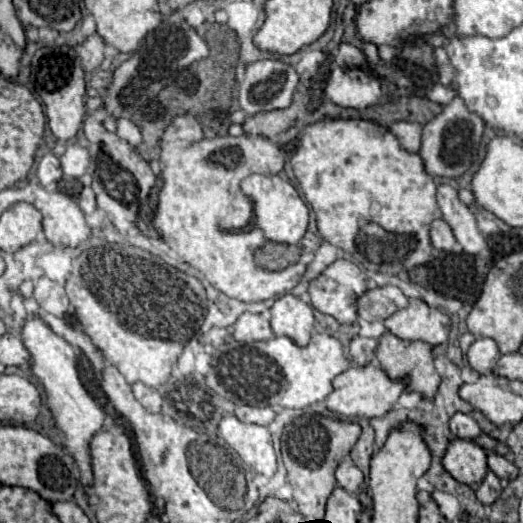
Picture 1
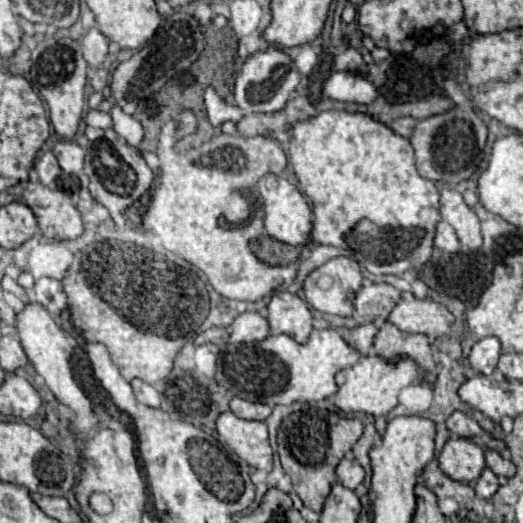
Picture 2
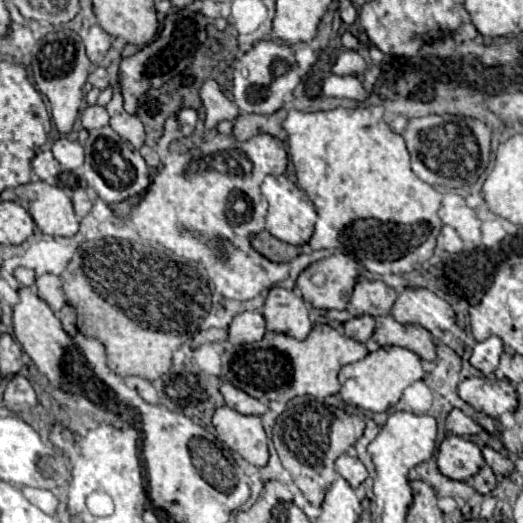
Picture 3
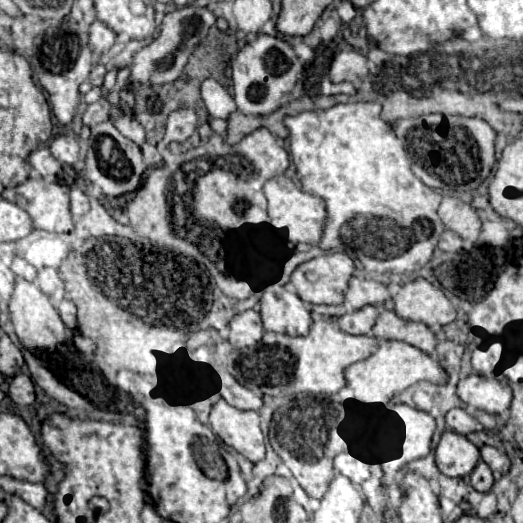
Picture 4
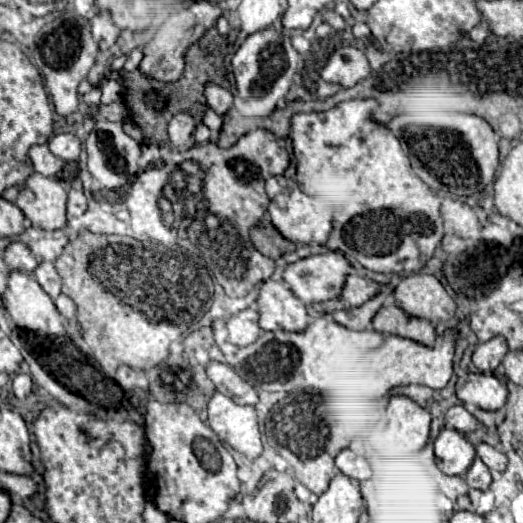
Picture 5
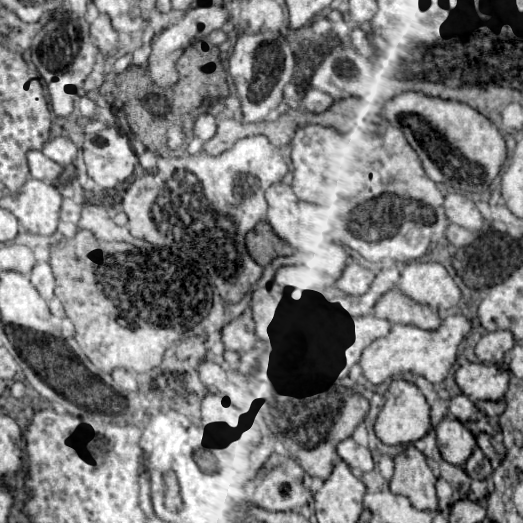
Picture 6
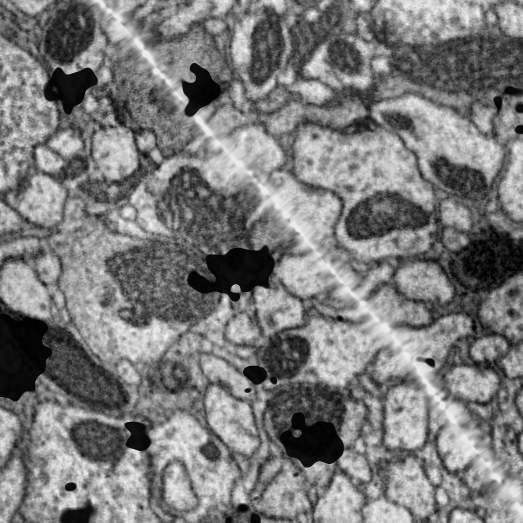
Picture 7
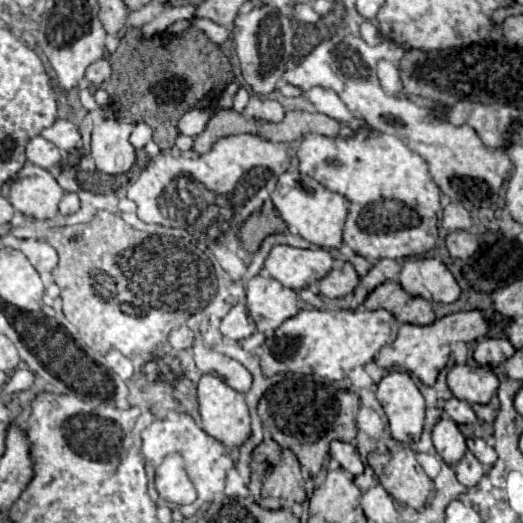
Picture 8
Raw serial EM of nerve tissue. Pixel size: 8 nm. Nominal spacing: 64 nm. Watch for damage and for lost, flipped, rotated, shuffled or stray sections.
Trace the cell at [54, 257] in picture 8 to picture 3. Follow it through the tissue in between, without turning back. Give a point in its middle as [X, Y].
[51, 291]

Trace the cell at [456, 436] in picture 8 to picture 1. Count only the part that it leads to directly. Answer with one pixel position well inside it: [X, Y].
[466, 461]

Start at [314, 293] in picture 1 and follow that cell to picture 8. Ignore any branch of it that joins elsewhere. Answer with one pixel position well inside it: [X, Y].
[296, 269]

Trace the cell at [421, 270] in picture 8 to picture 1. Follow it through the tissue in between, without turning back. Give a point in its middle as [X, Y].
[420, 322]

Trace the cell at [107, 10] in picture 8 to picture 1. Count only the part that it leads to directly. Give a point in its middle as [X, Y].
[92, 53]

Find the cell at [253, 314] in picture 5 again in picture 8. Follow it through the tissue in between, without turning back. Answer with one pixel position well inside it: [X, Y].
[237, 326]

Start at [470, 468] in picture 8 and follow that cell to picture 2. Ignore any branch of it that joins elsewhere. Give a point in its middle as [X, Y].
[487, 486]

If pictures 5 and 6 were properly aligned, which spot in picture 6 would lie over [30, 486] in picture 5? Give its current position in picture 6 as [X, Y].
[27, 494]

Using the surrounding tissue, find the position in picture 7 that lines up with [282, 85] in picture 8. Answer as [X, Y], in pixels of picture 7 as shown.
[279, 81]

